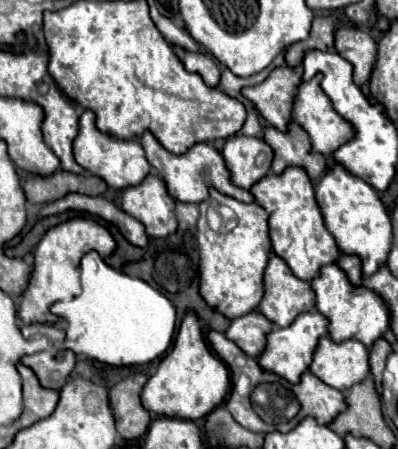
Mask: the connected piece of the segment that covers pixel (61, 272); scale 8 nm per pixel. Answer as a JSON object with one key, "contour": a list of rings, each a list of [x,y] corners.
{"contour":[[[72,218],[68,222],[62,222],[50,228],[34,250],[34,266],[30,274],[30,284],[26,292],[20,296],[20,306],[18,306],[20,320],[24,324],[34,324],[34,322],[56,324],[58,316],[50,314],[50,304],[58,300],[68,300],[80,294],[80,270],[78,270],[80,258],[90,250],[96,250],[102,258],[106,258],[114,252],[114,248],[116,248],[116,242],[110,236],[110,232],[94,220]]]}

